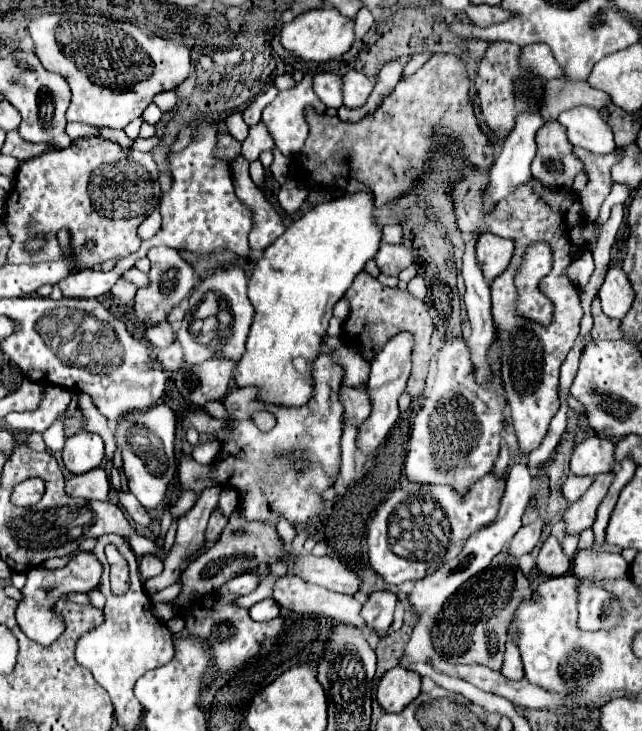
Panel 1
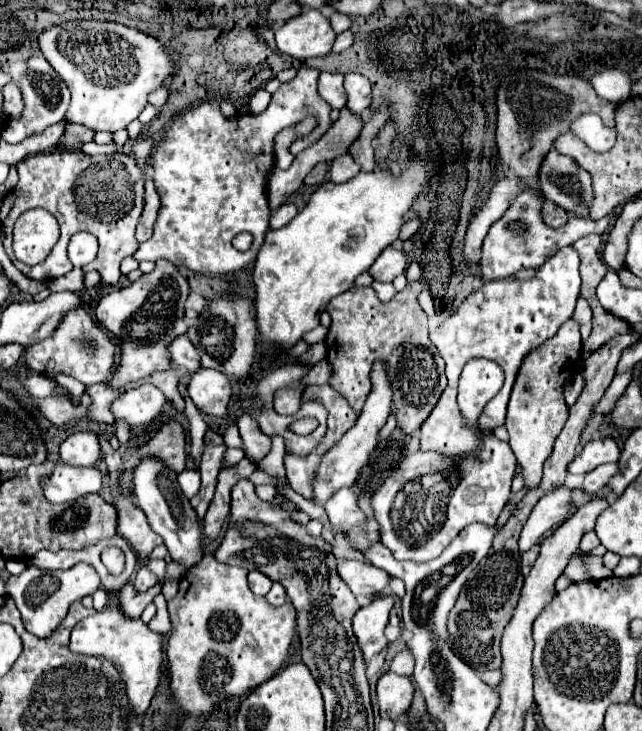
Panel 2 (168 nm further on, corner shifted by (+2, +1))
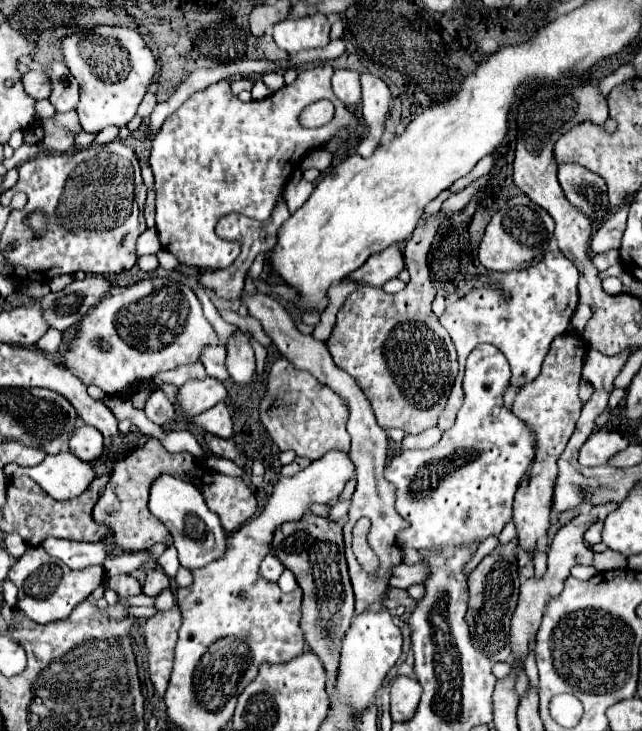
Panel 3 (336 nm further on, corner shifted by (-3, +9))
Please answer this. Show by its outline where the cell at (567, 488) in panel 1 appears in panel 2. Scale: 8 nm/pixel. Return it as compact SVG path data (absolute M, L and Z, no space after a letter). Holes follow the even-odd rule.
M616 463L600 465L600 467L596 467L594 471L586 473L584 483L582 483L582 487L580 487L580 489L582 489L584 493L598 493L600 489L604 489L604 487L606 487L608 479L610 479L616 471L618 471L618 465L616 465Z

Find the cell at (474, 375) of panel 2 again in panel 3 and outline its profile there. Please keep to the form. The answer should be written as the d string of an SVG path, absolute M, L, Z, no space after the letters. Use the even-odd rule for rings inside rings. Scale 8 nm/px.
M479 345L471 351L465 365L465 403L457 413L455 425L443 433L441 441L425 451L403 451L385 467L385 479L397 487L397 511L409 521L409 527L399 533L401 547L427 549L439 545L471 545L473 541L485 541L491 535L499 535L513 517L513 495L519 481L529 471L535 459L535 431L523 423L511 409L503 405L503 393L509 385L511 369L507 359L497 347Z

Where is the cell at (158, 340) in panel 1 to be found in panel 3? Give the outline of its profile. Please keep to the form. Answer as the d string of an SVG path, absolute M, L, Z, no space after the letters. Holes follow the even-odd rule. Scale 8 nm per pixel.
M219 345L219 347L207 347L207 351L203 351L201 363L205 365L205 369L207 369L207 373L211 377L215 377L215 379L219 379L223 383L233 383L229 371L225 367L225 357L227 357L227 351L225 351L223 345Z

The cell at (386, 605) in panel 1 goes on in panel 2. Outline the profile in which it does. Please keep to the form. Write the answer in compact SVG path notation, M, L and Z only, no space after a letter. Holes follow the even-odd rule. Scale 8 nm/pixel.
M390 595L376 597L370 605L360 607L352 619L354 633L358 637L358 645L362 645L362 653L366 661L370 661L372 655L380 653L388 645L384 627L388 623L388 613L392 605L394 599Z

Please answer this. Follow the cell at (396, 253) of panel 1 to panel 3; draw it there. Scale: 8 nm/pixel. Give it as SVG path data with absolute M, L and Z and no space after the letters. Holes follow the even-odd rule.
M395 245L387 247L387 251L379 251L379 255L371 255L371 259L367 259L367 263L359 267L359 271L353 271L347 279L357 285L381 287L389 279L395 279L401 269L405 269L403 251Z

